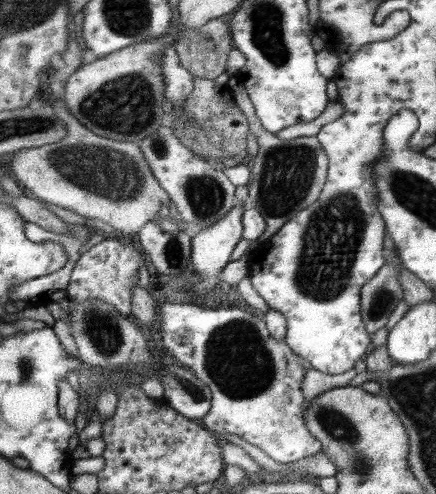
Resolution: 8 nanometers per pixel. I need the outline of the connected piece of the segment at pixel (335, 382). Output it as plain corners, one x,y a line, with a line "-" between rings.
303,359
302,367
305,367
306,370
304,380
301,382
301,391
305,402
313,400
327,390
346,386
347,382
356,375
354,368
338,375
323,374
311,368

